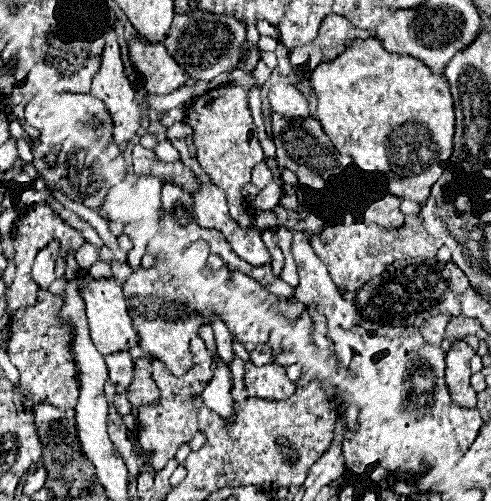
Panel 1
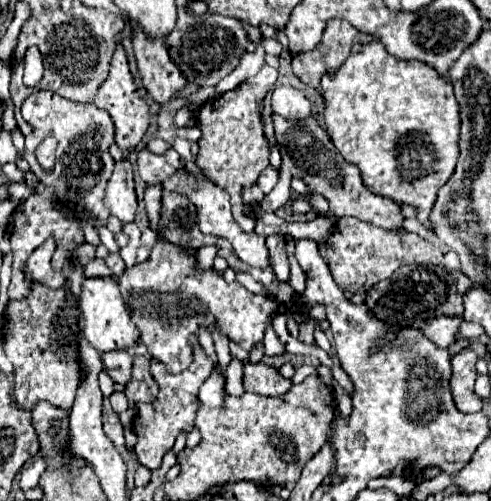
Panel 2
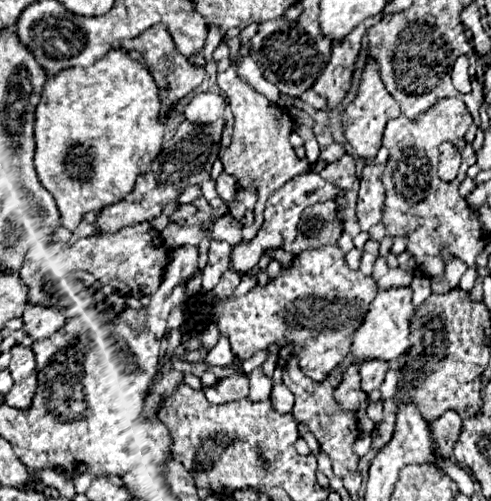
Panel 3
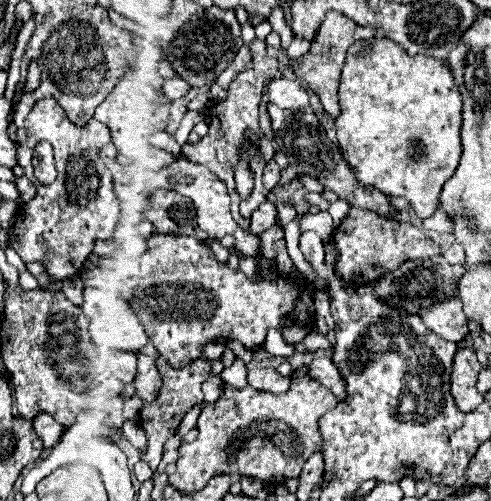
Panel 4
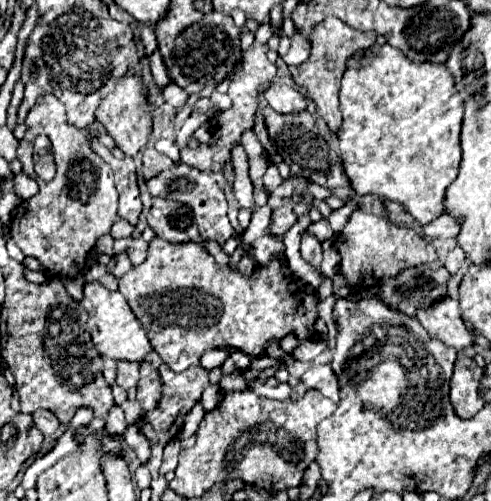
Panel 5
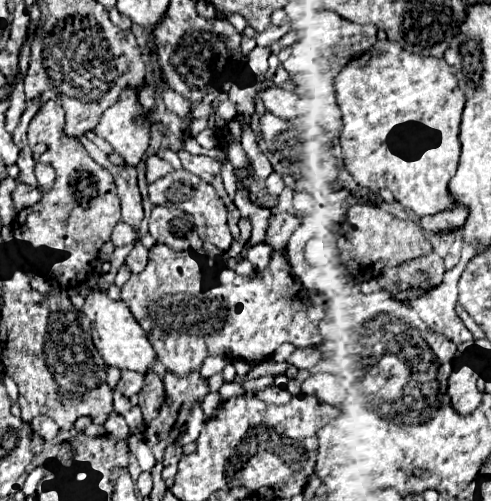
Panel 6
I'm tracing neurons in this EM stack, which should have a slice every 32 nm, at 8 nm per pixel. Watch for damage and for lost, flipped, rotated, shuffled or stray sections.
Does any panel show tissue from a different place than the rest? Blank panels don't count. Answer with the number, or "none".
none

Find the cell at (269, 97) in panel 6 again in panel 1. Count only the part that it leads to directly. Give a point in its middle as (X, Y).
(285, 99)

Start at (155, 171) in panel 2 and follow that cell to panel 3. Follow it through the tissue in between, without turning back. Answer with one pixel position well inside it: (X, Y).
(341, 173)

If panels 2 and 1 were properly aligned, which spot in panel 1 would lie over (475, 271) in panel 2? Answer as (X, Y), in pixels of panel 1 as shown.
(471, 266)

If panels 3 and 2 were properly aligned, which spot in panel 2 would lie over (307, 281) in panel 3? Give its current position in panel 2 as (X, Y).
(187, 275)

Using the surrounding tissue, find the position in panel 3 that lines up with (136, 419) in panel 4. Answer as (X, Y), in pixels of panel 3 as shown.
(358, 431)

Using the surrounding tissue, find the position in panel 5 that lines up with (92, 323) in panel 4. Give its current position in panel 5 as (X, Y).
(90, 317)

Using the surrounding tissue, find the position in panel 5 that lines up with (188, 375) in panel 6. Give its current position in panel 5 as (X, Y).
(187, 369)

